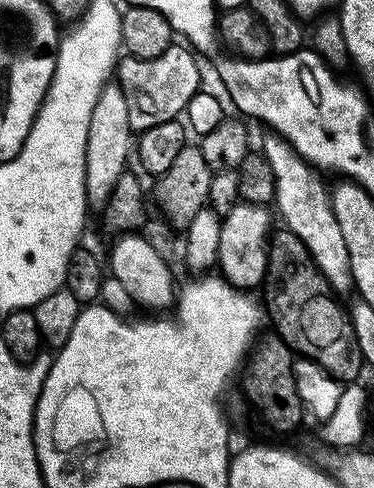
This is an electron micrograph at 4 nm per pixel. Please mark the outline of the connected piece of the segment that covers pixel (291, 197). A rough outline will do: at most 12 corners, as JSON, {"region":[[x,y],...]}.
{"region":[[282,136],[259,150],[275,174],[275,212],[334,293],[353,275],[331,192]]}

